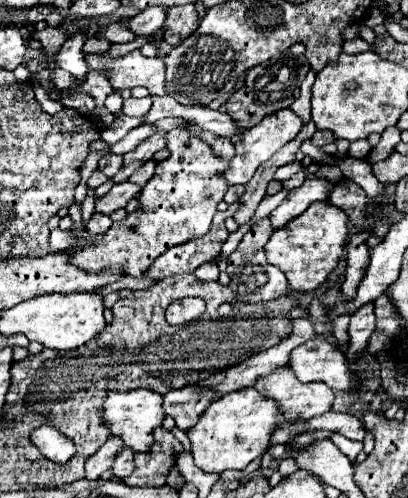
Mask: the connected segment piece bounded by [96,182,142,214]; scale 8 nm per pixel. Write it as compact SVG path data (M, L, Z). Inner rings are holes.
M132 182L114 184L112 190L96 202L96 212L110 214L110 212L114 212L114 210L126 208L126 204L128 204L132 198L138 198L138 196L140 196L140 190L142 190L142 188L136 186L136 184L132 184Z

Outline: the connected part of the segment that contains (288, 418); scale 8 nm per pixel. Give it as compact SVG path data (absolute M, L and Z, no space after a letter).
M286 366L270 376L258 378L254 388L264 398L276 402L278 426L320 416L330 410L334 400L334 392L326 388L326 384L298 384Z

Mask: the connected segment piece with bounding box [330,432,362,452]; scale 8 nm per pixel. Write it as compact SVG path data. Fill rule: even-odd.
M332 434L332 438L330 438L342 452L360 452L362 450L362 442L352 442L352 440L348 440L348 438L344 438L342 434Z

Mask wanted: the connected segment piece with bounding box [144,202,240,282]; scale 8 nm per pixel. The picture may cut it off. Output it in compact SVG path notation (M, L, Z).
M240 202L228 206L226 212L218 212L214 216L212 228L206 236L186 242L186 244L180 244L180 246L174 246L166 254L158 256L158 260L154 260L154 264L150 264L150 268L144 272L144 278L152 280L152 282L160 282L168 276L194 272L202 264L210 262L214 256L220 254L222 244L228 238L228 230L224 226L224 220L228 216L234 216L234 212L238 208L240 208Z

